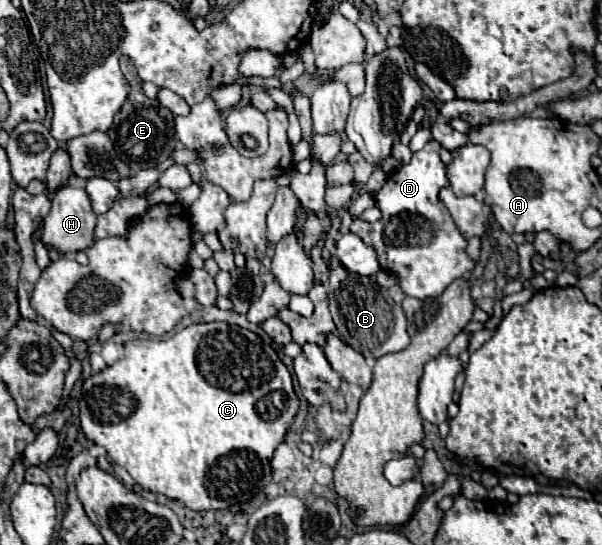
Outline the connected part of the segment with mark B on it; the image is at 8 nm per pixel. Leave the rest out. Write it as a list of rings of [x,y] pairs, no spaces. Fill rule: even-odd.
[[[329,265],[329,309],[337,327],[337,335],[359,351],[365,359],[379,359],[387,353],[403,351],[409,345],[405,315],[401,307],[385,297],[385,291],[375,285],[373,277],[351,277],[339,265]]]

